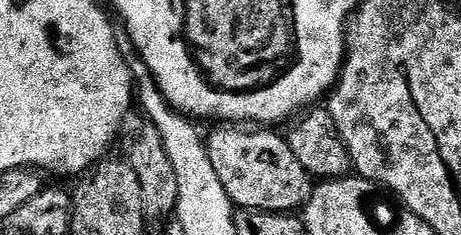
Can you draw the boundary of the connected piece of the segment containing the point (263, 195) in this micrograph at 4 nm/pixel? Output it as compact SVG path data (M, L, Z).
M221 124L215 128L205 142L208 156L234 207L273 213L292 213L304 207L315 184L296 159L288 139L269 131L272 129L245 124Z

